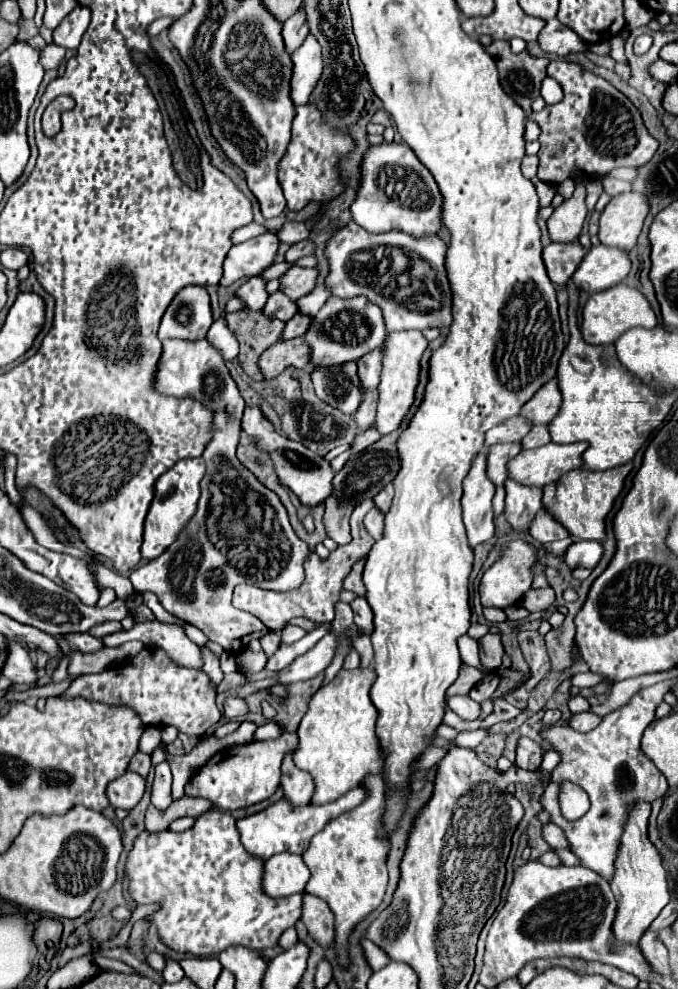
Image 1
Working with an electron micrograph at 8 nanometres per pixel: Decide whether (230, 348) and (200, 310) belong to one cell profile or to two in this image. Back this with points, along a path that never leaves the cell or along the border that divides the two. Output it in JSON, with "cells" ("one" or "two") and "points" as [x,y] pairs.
{"cells":"two","points":[[206,338],[207,333],[209,332],[209,329],[211,328],[211,325],[213,325],[214,321]]}

